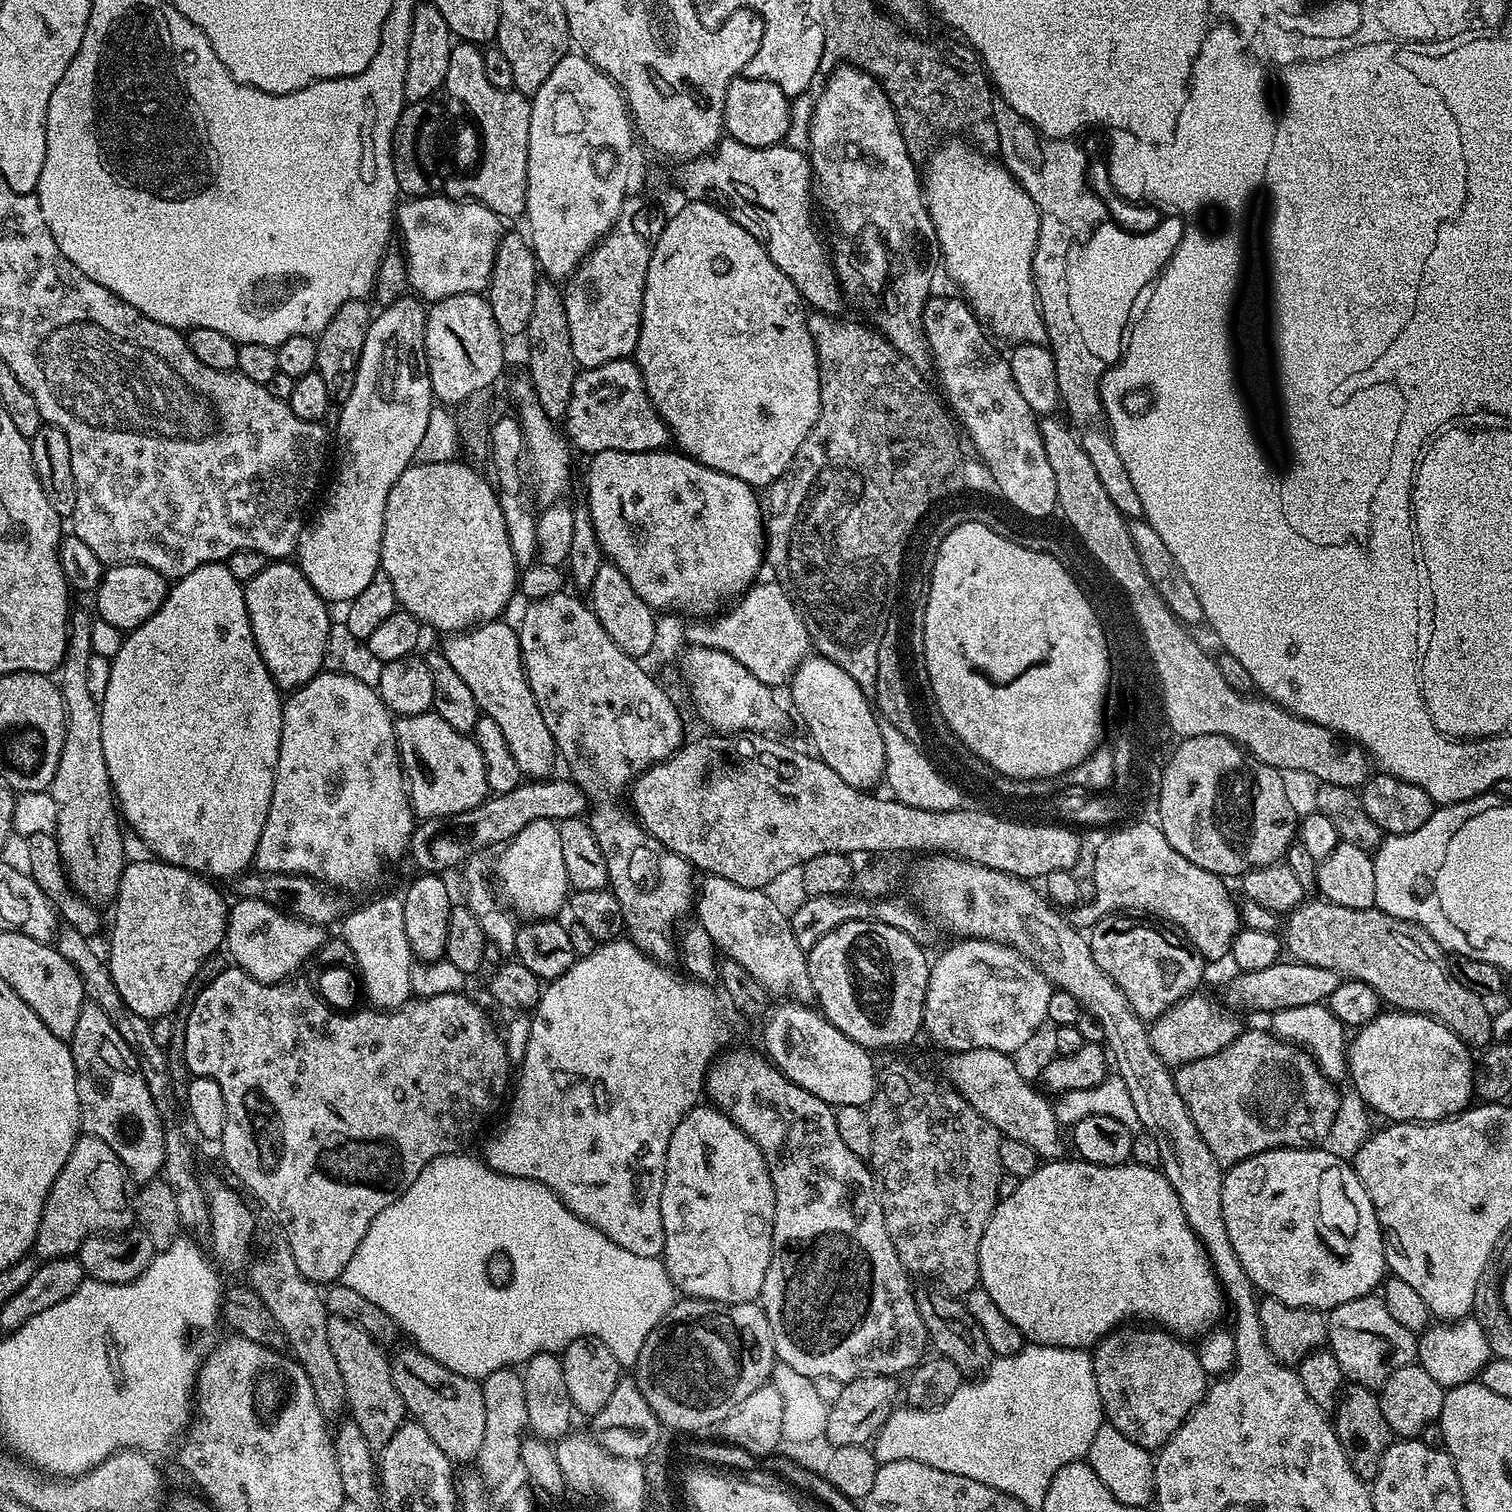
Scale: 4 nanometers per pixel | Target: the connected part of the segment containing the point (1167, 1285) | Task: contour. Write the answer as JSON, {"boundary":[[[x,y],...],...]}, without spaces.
{"boundary":[[[1061,1158],[1041,1163],[1028,1176],[1023,1177],[1014,1190],[1011,1198],[1000,1200],[992,1212],[990,1222],[982,1234],[980,1243],[980,1284],[994,1298],[998,1310],[1022,1330],[1022,1334],[1031,1343],[1045,1344],[1055,1348],[1082,1348],[1091,1349],[1100,1343],[1109,1332],[1121,1327],[1131,1316],[1145,1316],[1145,1321],[1155,1322],[1159,1327],[1181,1338],[1200,1338],[1209,1330],[1215,1329],[1220,1315],[1226,1312],[1226,1297],[1220,1287],[1220,1279],[1208,1260],[1202,1242],[1196,1239],[1194,1230],[1182,1210],[1182,1202],[1164,1177],[1159,1167],[1148,1168],[1145,1164],[1129,1162],[1118,1166],[1098,1166],[1088,1164],[1079,1158]]]}

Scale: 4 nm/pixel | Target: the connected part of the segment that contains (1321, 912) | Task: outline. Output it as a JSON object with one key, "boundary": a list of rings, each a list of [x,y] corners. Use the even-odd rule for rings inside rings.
{"boundary":[[[1325,898],[1317,899],[1302,902],[1287,913],[1283,921],[1282,944],[1291,959],[1310,966],[1326,966],[1326,970],[1339,972],[1341,977],[1366,982],[1380,995],[1385,1005],[1402,1012],[1416,1012],[1420,1016],[1430,1016],[1443,1027],[1449,1028],[1453,1037],[1460,1039],[1461,1036],[1466,1043],[1473,1044],[1476,1050],[1493,1043],[1493,1013],[1488,1012],[1487,1006],[1484,1005],[1487,1004],[1485,997],[1474,994],[1474,990],[1467,988],[1456,977],[1444,949],[1438,942],[1434,942],[1434,938],[1430,938],[1425,928],[1409,920],[1394,918],[1375,906],[1352,909],[1350,906],[1332,904]]]}

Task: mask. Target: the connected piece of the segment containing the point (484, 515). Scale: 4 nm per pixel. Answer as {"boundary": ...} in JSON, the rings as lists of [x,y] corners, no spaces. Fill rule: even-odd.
{"boundary":[[[459,459],[433,464],[417,464],[411,466],[400,475],[398,482],[390,490],[390,498],[386,498],[386,518],[384,519],[384,533],[380,547],[380,566],[390,578],[390,586],[394,586],[397,605],[403,611],[409,612],[412,617],[420,621],[421,625],[437,628],[443,634],[455,634],[471,630],[478,624],[487,624],[489,620],[501,619],[508,608],[508,603],[518,592],[518,563],[514,551],[511,550],[510,536],[507,534],[506,518],[503,517],[502,506],[497,489],[493,481],[487,476],[479,476],[468,464],[460,464]]]}

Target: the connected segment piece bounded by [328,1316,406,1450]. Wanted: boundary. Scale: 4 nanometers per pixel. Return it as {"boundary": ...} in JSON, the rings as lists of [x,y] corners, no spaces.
{"boundary":[[[333,1316],[329,1319],[328,1333],[330,1350],[334,1350],[338,1370],[342,1370],[342,1382],[346,1382],[346,1408],[350,1419],[360,1427],[362,1434],[366,1434],[373,1449],[380,1450],[406,1420],[404,1402],[392,1381],[389,1353],[359,1325],[340,1317]]]}

